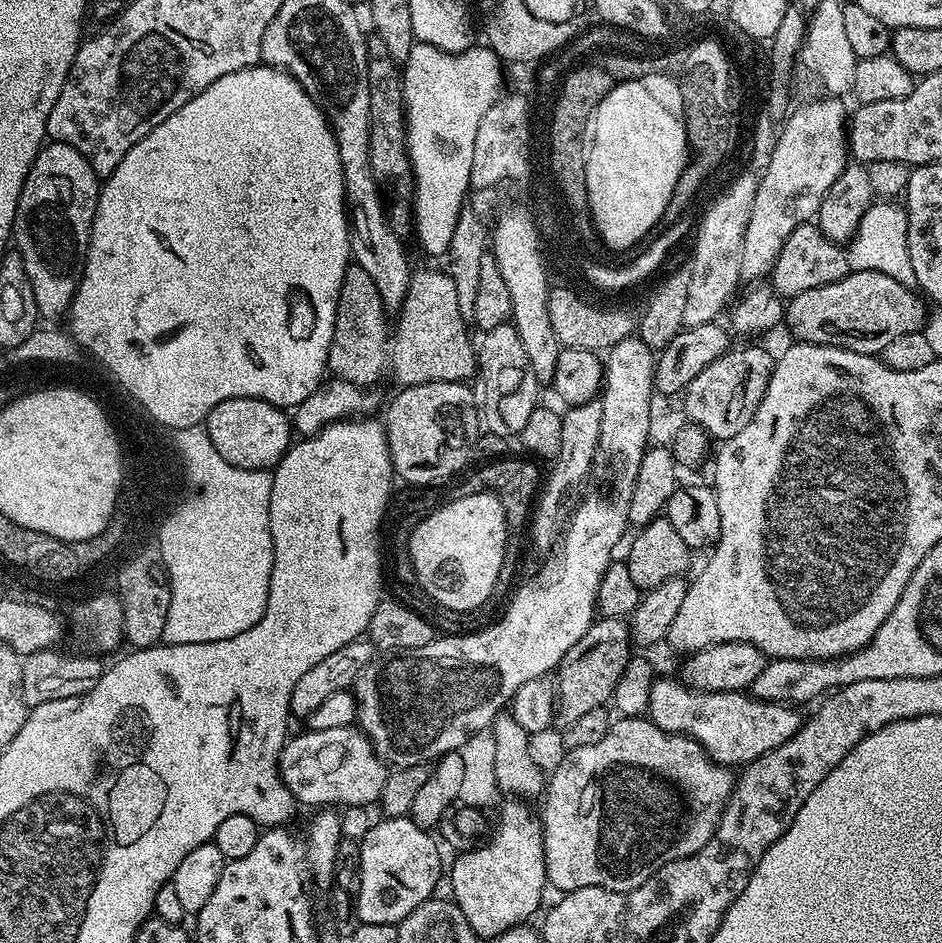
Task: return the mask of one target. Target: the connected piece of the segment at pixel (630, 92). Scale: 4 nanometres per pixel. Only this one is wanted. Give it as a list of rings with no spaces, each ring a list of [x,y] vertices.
[[[629,80],[623,81],[619,86],[612,87],[606,94],[606,98],[602,98],[602,102],[596,107],[596,115],[594,117],[594,127],[590,132],[590,143],[586,148],[588,161],[585,166],[585,186],[588,191],[588,210],[592,226],[597,237],[604,239],[604,244],[608,248],[632,248],[652,227],[660,224],[663,211],[666,210],[667,203],[670,202],[671,195],[674,194],[675,183],[678,182],[679,175],[682,174],[687,162],[690,159],[690,149],[687,141],[687,130],[683,119],[675,111],[659,105],[653,100],[648,100],[646,91],[642,90],[634,82]]]

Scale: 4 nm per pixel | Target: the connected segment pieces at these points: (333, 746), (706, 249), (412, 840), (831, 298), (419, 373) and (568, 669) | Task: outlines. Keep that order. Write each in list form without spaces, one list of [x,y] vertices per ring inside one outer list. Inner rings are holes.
[[[359,727],[331,728],[330,730],[304,730],[301,736],[293,735],[280,752],[280,777],[290,794],[301,805],[320,804],[316,806],[372,806],[382,794],[389,769],[380,756],[372,749],[368,737]]]
[[[752,174],[737,175],[727,185],[729,188],[705,210],[700,225],[695,225],[696,241],[692,244],[692,268],[687,269],[689,286],[682,317],[685,328],[719,321],[721,319],[720,311],[724,307],[724,311],[729,307],[736,286],[741,285],[742,242],[746,234],[746,222],[750,218],[750,210],[754,206],[754,194],[758,183],[755,175],[748,175]]]
[[[408,816],[380,818],[359,845],[362,886],[354,897],[359,923],[397,925],[410,910],[433,899],[440,880],[441,845],[429,829],[419,828]]]
[[[878,270],[849,271],[848,275],[838,282],[830,282],[830,286],[818,286],[814,290],[806,290],[803,294],[791,297],[784,310],[784,320],[789,330],[796,335],[793,337],[801,341],[876,356],[883,353],[884,348],[890,346],[894,338],[898,338],[898,334],[919,332],[923,329],[926,323],[923,303],[925,304],[925,301],[909,285],[890,278],[890,274],[882,274]]]
[[[354,262],[349,263],[344,271],[342,290],[335,306],[336,321],[326,365],[327,371],[335,379],[361,386],[376,386],[372,384],[378,383],[389,372],[396,386],[409,388],[426,382],[468,382],[471,381],[471,376],[473,379],[477,375],[478,361],[474,340],[468,337],[469,325],[459,309],[454,282],[447,271],[417,271],[413,275],[406,290],[404,304],[398,309],[397,316],[400,317],[396,320],[392,336],[388,333],[388,320],[384,317],[386,309],[378,294],[378,286],[374,286],[374,278],[370,278],[370,274],[366,274],[366,270],[362,270]]]
[[[618,616],[597,619],[570,646],[570,650],[562,658],[560,667],[554,672],[554,716],[561,725],[568,725],[582,718],[589,710],[603,708],[611,701],[614,686],[618,686],[618,678],[622,678],[622,670],[626,670],[628,657],[633,655],[634,645],[632,633],[627,619]]]

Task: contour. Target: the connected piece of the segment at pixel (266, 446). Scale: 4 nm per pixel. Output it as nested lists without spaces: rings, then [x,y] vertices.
[[[230,398],[226,402],[218,402],[218,406],[214,406],[214,410],[210,410],[206,427],[214,450],[218,450],[218,454],[223,460],[246,470],[275,469],[294,440],[294,424],[289,413],[285,409],[276,408],[270,402],[261,400]]]

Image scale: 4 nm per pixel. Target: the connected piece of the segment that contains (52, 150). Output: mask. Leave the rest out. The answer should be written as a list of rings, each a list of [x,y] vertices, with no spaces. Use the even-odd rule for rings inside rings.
[[[51,141],[43,145],[32,164],[18,198],[12,240],[26,266],[26,278],[30,278],[30,286],[34,286],[36,311],[41,317],[63,317],[72,307],[80,275],[84,272],[101,187],[90,162],[66,143]]]

